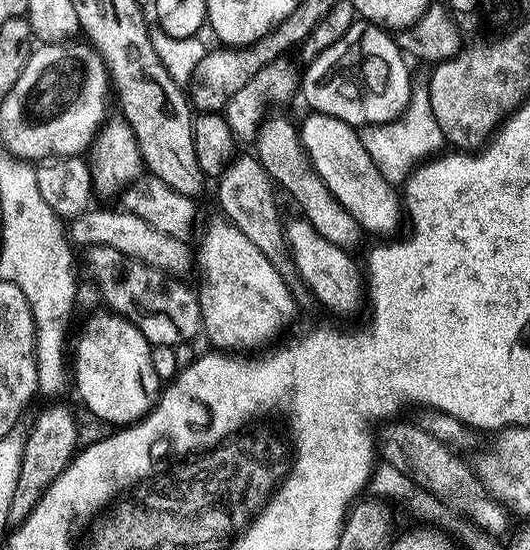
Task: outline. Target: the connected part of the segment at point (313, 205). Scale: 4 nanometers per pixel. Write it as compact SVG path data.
M270 117L258 127L258 142L257 157L259 162L279 186L280 184L283 185L299 201L305 212L303 213L305 220L310 223L312 228L325 240L329 240L331 244L335 244L348 252L355 252L359 246L359 241L365 237L365 231L358 220L331 195L329 188L316 174L308 155L306 153L298 154L300 151L302 152L303 146L296 123L294 126L287 118Z

